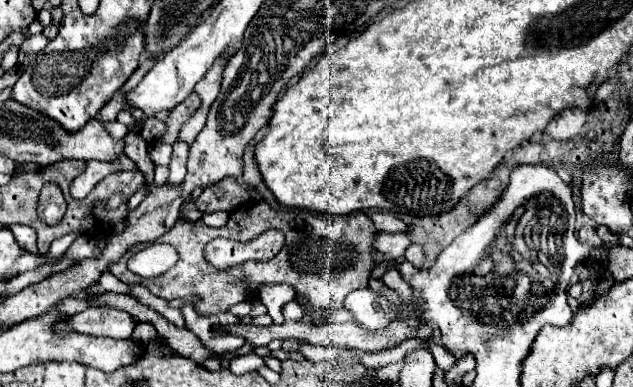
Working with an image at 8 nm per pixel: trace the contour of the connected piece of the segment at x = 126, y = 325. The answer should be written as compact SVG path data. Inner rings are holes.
M86 308L84 312L72 316L68 322L60 324L60 332L80 332L92 336L110 336L110 338L130 338L136 320L132 314L116 308Z

